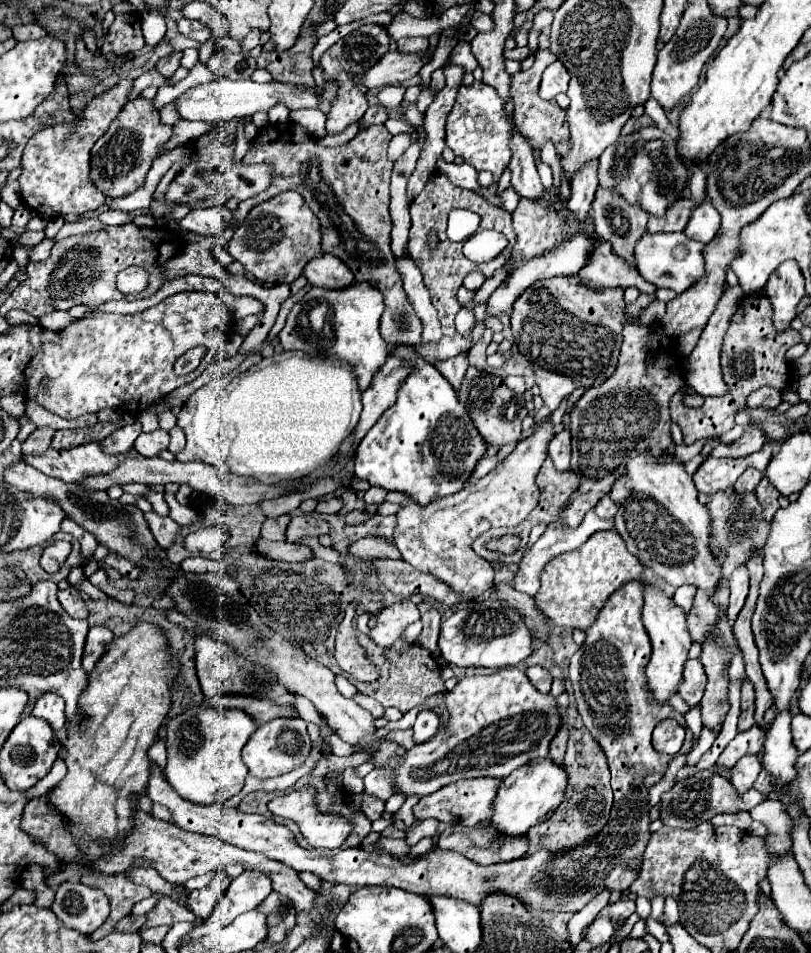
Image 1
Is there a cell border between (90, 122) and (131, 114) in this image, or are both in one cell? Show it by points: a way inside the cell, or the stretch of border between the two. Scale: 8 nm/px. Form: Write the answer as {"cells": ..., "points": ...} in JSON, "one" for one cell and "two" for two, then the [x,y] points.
{"cells":"two","points":[[107,198],[91,180],[91,150],[94,148],[96,141],[106,134],[110,123],[118,116],[118,113],[120,113],[122,107],[127,102]]}

